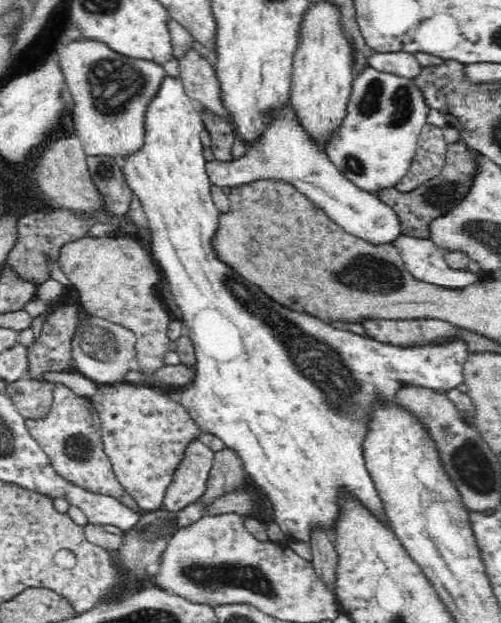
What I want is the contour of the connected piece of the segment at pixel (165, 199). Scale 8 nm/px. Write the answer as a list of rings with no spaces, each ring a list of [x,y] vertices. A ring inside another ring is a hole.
[[[166,76],[146,108],[143,146],[137,152],[126,156],[124,159],[120,159],[123,176],[130,189],[140,200],[141,207],[148,218],[152,255],[160,266],[163,281],[168,285],[175,305],[178,306],[180,319],[185,323],[186,335],[192,340],[197,358],[197,363],[194,367],[194,381],[189,385],[180,386],[176,390],[168,391],[166,394],[170,398],[176,399],[178,403],[186,408],[186,412],[200,426],[202,433],[210,432],[210,434],[219,437],[230,449],[238,454],[238,457],[242,460],[245,473],[250,475],[252,479],[251,483],[258,485],[269,499],[274,510],[272,521],[276,522],[280,529],[286,535],[290,535],[292,539],[308,543],[310,542],[310,537],[312,537],[312,531],[316,527],[323,529],[323,531],[330,531],[330,534],[333,535],[331,533],[332,529],[334,529],[334,525],[336,525],[336,521],[340,517],[340,491],[345,491],[346,494],[354,496],[379,521],[389,525],[386,510],[382,506],[383,504],[376,491],[374,480],[372,480],[370,472],[366,469],[364,459],[364,441],[366,439],[366,431],[368,431],[368,424],[366,423],[370,421],[370,413],[374,411],[372,407],[374,407],[374,403],[378,399],[383,399],[383,401],[395,399],[397,391],[410,386],[430,388],[431,390],[444,389],[444,391],[456,389],[460,383],[463,383],[464,363],[470,355],[468,346],[466,346],[464,340],[448,340],[443,344],[424,344],[421,346],[394,346],[389,343],[376,341],[369,336],[356,335],[356,333],[332,325],[320,319],[320,317],[280,305],[280,303],[266,296],[258,285],[248,282],[244,277],[238,275],[237,271],[222,263],[222,260],[216,257],[216,252],[212,248],[212,241],[214,241],[214,235],[218,231],[218,221],[221,213],[211,198],[211,187],[213,185],[205,170],[207,161],[202,156],[204,155],[202,152],[204,148],[200,142],[200,135],[205,130],[204,118],[202,117],[204,111],[205,109],[196,100],[190,99],[190,96],[185,92],[180,77]]]

